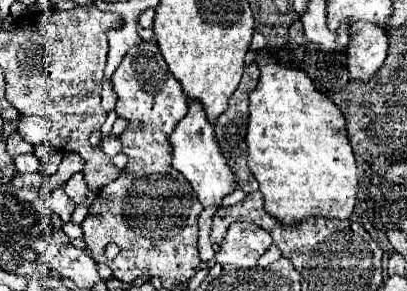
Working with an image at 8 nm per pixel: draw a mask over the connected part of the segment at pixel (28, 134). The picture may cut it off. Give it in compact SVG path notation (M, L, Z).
M22 116L20 124L18 124L18 134L32 146L44 144L48 130L50 130L50 122L46 118L38 118L38 116Z

